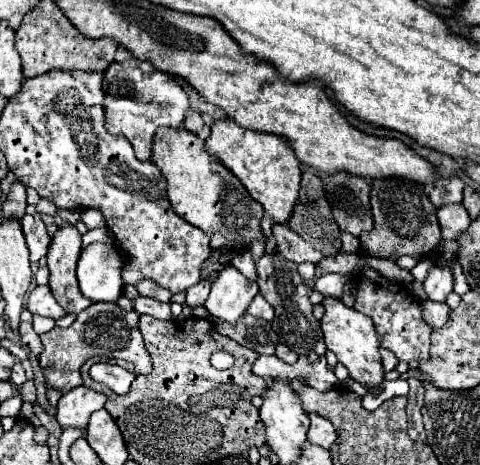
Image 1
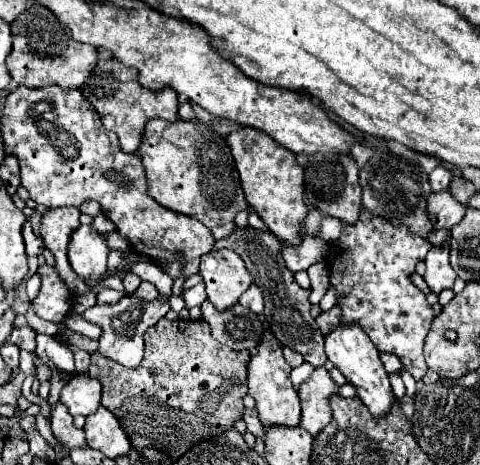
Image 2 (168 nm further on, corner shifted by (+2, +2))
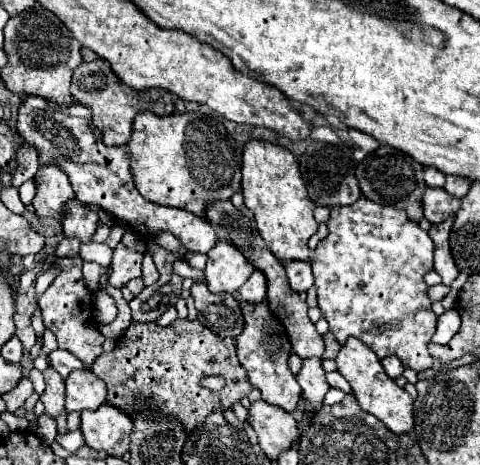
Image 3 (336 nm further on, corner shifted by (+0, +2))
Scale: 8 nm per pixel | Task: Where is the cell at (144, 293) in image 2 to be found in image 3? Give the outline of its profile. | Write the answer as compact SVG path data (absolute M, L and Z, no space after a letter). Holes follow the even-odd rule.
M147 251L145 253L145 257L143 257L143 281L145 281L145 285L153 285L155 281L157 281L157 269L155 269L155 265L153 265L153 257L151 257L151 251Z

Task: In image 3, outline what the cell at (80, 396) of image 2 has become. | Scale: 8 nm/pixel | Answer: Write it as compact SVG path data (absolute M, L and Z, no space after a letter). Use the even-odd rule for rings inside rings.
M89 369L71 371L65 379L67 393L65 393L65 409L71 411L95 411L107 397L107 385L103 379L95 377Z

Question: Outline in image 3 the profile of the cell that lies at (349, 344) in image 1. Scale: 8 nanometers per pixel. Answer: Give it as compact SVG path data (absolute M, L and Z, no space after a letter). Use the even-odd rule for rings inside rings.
M349 339L337 355L337 371L351 383L353 395L363 411L375 415L391 433L405 435L413 429L413 399L383 371L377 355L361 341Z

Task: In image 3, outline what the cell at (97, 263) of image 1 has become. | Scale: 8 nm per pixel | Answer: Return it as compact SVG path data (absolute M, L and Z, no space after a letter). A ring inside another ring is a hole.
M69 201L63 211L63 235L79 237L81 243L89 243L97 229L97 213L83 207L79 201Z

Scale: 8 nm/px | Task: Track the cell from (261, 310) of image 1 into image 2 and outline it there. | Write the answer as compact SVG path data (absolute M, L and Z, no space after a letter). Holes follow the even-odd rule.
M253 283L241 297L239 297L239 303L255 313L263 313L265 305L263 305L263 295L261 295L261 289Z

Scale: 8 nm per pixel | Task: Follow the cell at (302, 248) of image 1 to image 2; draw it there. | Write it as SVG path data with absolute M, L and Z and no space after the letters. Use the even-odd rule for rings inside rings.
M303 237L303 243L299 245L283 245L283 259L293 273L309 269L315 261L327 259L327 255L329 243L325 243L321 237Z

